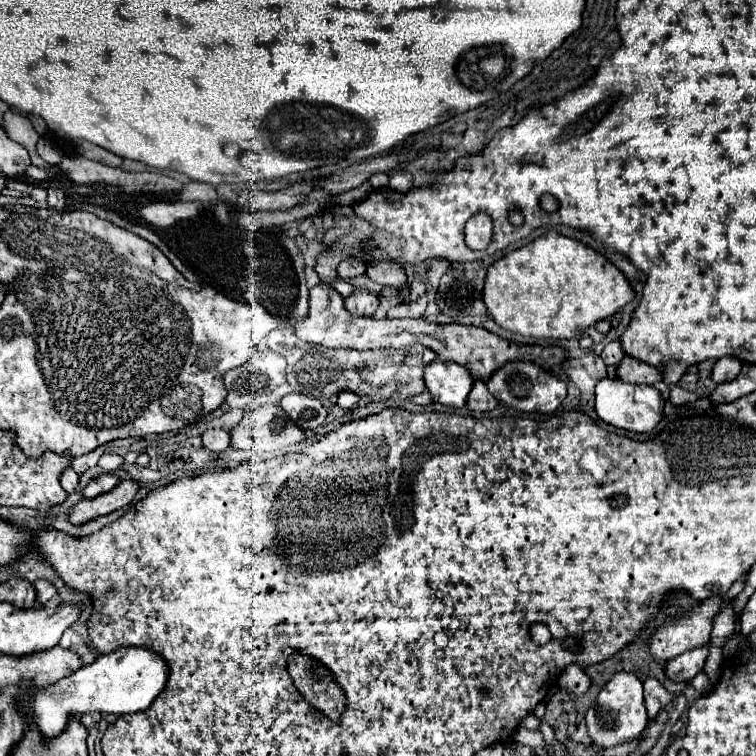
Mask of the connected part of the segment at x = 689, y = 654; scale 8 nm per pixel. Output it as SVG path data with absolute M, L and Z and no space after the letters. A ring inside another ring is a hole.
M706 645L706 647L686 651L678 657L674 657L674 659L670 659L666 663L666 677L672 679L672 681L690 681L690 679L694 679L694 675L702 671L704 661L708 657L708 651L710 651L710 647Z

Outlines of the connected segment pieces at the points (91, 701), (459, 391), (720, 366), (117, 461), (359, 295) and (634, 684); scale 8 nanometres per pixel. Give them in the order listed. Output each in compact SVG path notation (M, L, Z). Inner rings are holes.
M122 647L114 653L100 655L92 665L84 665L70 677L54 683L48 689L22 695L22 711L26 723L32 719L44 737L52 739L62 733L70 715L84 715L90 711L106 711L114 715L138 713L148 709L148 705L164 691L168 679L166 661L152 649Z
M436 357L432 363L424 365L424 381L436 403L464 407L474 377L470 377L470 371L464 365Z
M722 357L716 361L714 369L712 369L712 381L714 383L726 383L738 377L742 369L742 361L738 361L736 357Z
M104 453L104 455L100 457L98 465L100 465L104 471L114 473L114 471L118 471L118 469L124 465L124 459L122 459L120 455L110 455L110 453Z
M354 289L354 293L344 299L344 305L356 317L372 317L378 309L378 297L368 289Z
M616 673L598 693L594 705L588 707L584 719L586 719L586 727L588 727L588 737L592 739L594 745L598 745L602 749L638 739L648 725L648 713L644 707L640 679L632 673Z

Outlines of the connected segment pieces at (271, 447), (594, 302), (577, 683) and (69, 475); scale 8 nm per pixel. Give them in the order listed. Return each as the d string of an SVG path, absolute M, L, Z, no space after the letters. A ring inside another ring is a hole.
M260 405L232 429L230 445L244 451L280 451L304 439L304 431L286 417L280 405Z
M556 231L508 253L490 265L484 303L490 317L504 329L524 337L572 339L582 330L622 309L634 299L624 273L602 253Z
M570 665L560 675L558 687L566 689L566 691L570 691L574 695L584 695L588 691L588 687L590 687L590 677L578 665Z
M70 467L64 469L62 475L60 475L60 485L62 485L62 489L64 489L66 493L74 493L76 487L78 487L78 475L76 475Z

